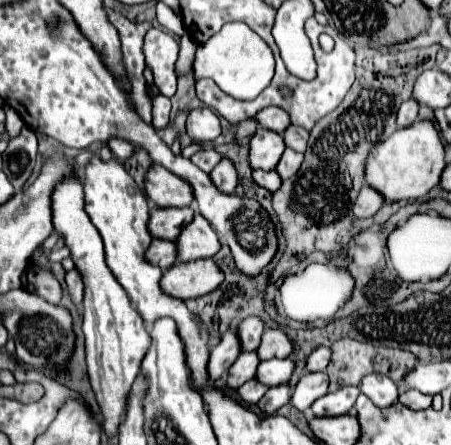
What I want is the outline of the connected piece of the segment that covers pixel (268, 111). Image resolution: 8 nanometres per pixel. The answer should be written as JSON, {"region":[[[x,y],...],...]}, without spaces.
{"region":[[[266,107],[256,115],[256,121],[260,125],[266,125],[268,129],[276,131],[276,133],[284,133],[284,129],[290,127],[290,117],[286,117],[284,109],[278,107]]]}

